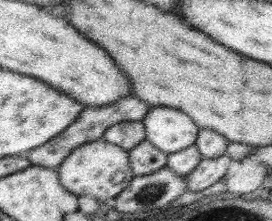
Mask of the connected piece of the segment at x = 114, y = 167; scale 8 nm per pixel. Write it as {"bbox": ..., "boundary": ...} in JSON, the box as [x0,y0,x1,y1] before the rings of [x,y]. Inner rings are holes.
{"bbox":[56,139,134,203],"boundary":[[[104,139],[77,146],[56,169],[61,186],[66,188],[66,191],[78,197],[90,196],[106,203],[110,203],[120,192],[123,192],[134,179],[128,151]],[[118,172],[124,172],[122,180],[114,180]]]}

